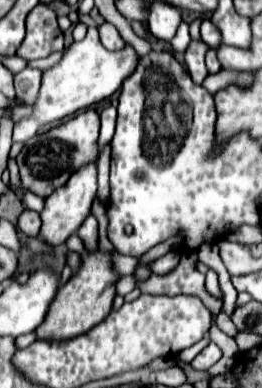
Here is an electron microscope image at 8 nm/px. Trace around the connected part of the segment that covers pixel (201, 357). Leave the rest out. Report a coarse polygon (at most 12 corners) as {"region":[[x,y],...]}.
{"region":[[209,343],[191,363],[207,371],[221,359],[221,349]]}

